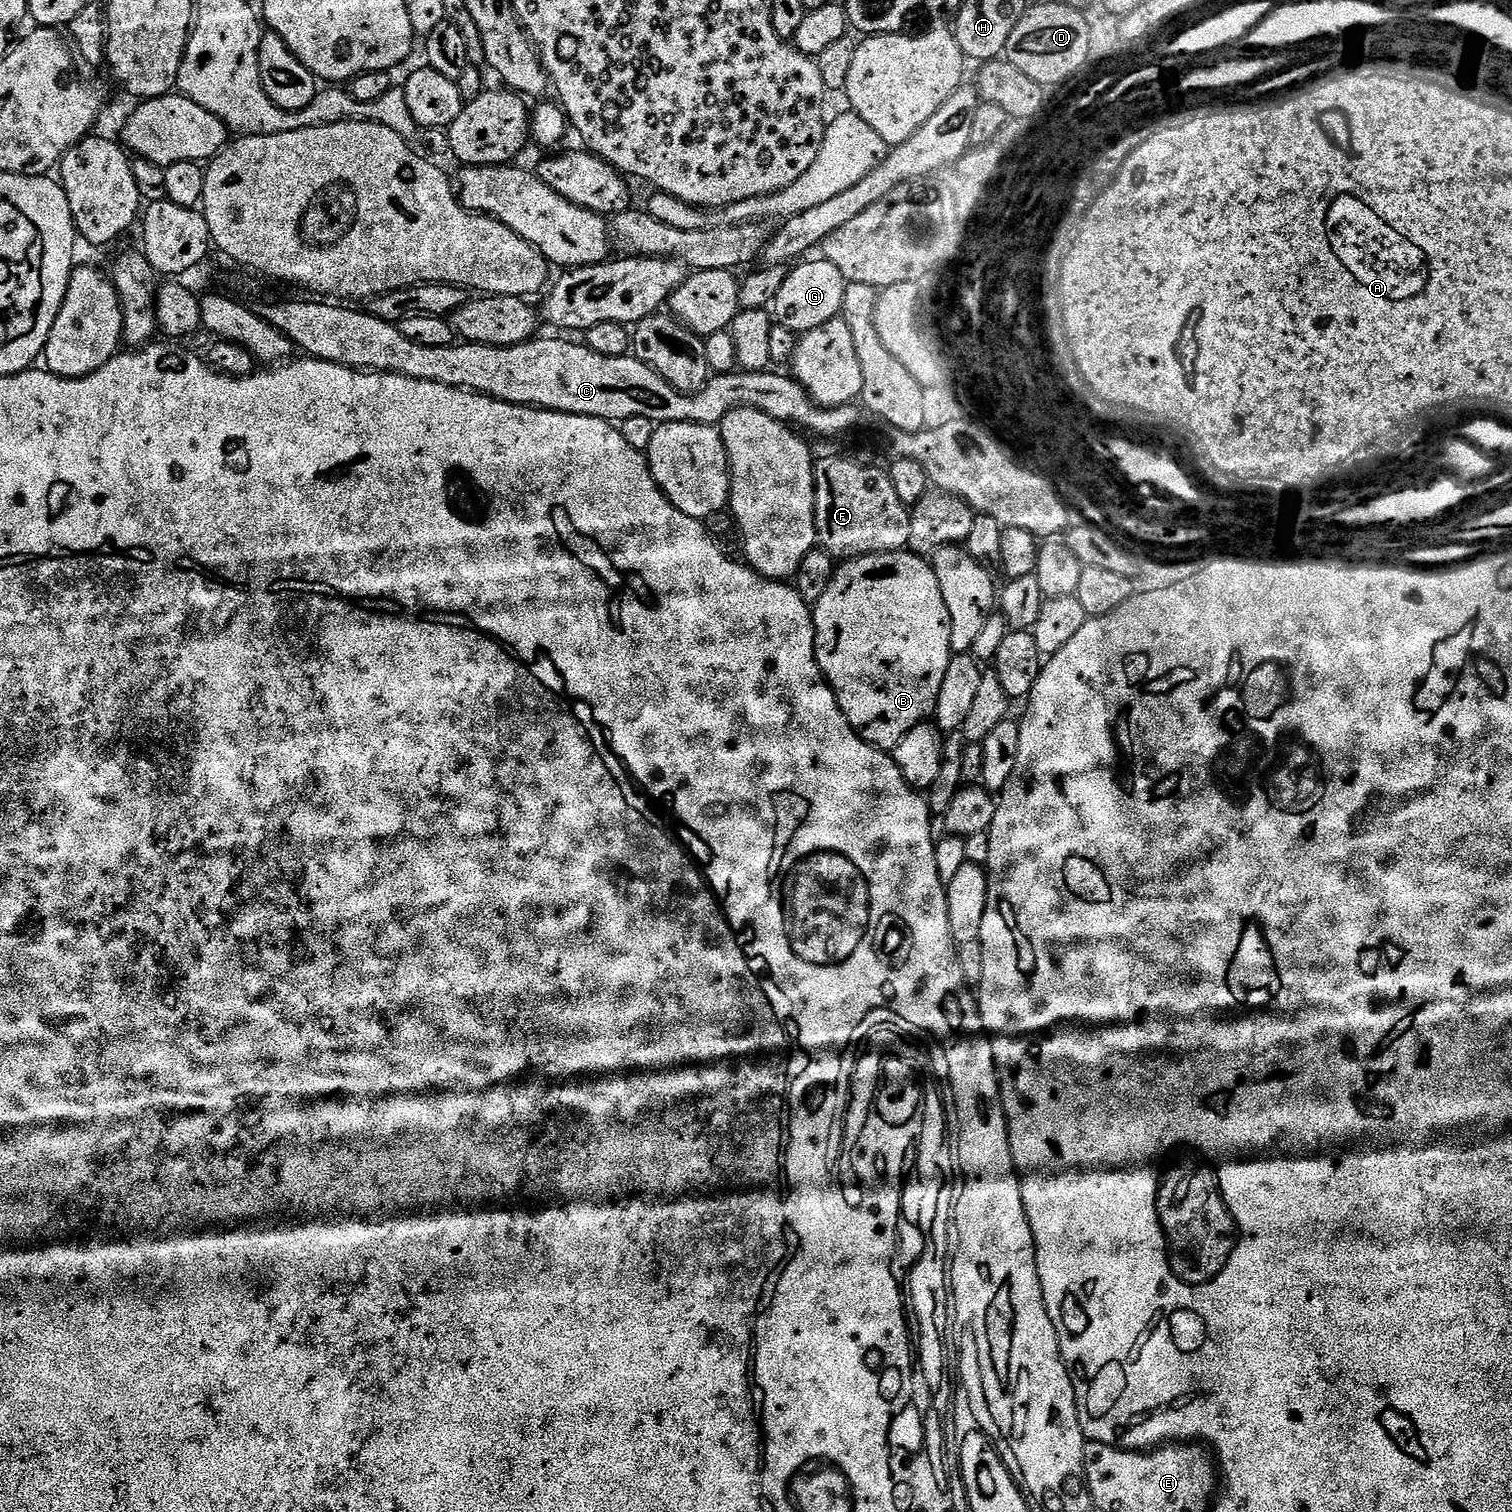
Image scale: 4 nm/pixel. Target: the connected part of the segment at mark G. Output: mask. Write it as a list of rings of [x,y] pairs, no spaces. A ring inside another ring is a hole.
[[[808,258],[797,263],[789,271],[770,306],[775,323],[786,326],[791,332],[797,334],[809,332],[826,322],[837,319],[842,310],[842,298],[846,294],[848,285],[838,266],[834,266],[829,260],[823,258],[812,259]]]

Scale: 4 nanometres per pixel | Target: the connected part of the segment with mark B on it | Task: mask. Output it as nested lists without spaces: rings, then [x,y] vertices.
[[[911,550],[898,552],[875,552],[869,556],[858,556],[855,560],[845,560],[832,573],[822,598],[812,608],[812,621],[816,627],[816,661],[824,672],[824,678],[836,696],[838,706],[844,711],[848,725],[868,744],[876,748],[894,750],[902,738],[919,724],[925,723],[935,713],[938,696],[942,690],[942,682],[954,655],[952,651],[952,619],[946,606],[946,598],[942,598],[942,586],[938,586],[938,578],[931,563],[923,555]]]

